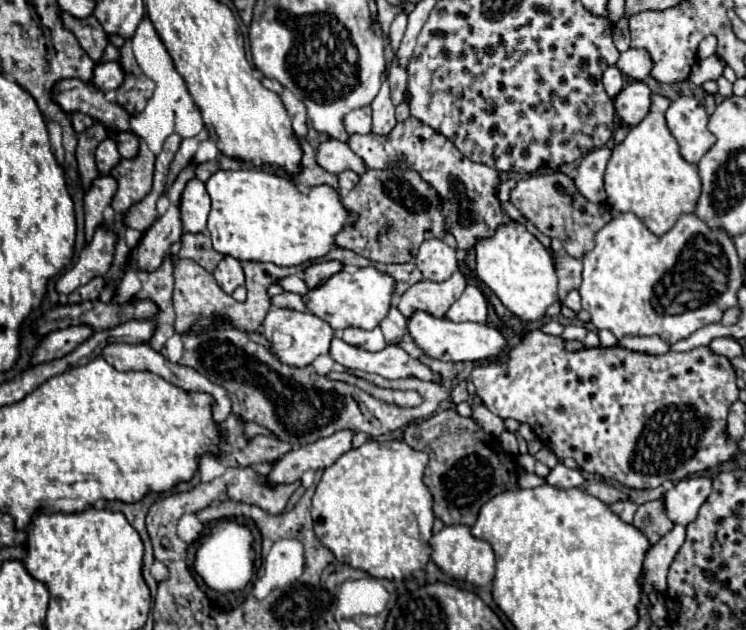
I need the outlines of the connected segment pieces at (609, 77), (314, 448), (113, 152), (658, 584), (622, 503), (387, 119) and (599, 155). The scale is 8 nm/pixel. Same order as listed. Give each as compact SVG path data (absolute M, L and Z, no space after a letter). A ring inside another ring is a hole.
M609 66L603 72L603 86L605 86L605 92L609 94L609 98L615 98L623 90L623 74L617 66Z
M339 430L299 450L291 450L273 464L269 472L269 484L289 484L299 480L305 470L331 466L339 456L351 450L353 434L353 430Z
M107 136L107 138L99 144L99 148L97 148L97 152L95 152L95 160L97 160L97 168L99 168L101 172L109 172L113 166L119 164L121 154L119 154L119 150L117 150L117 142L115 142L111 136Z
M675 524L669 534L665 534L649 552L645 558L645 578L641 584L653 584L661 594L667 588L667 572L669 566L677 554L677 550L683 546L687 536L687 528L681 524Z
M619 500L615 504L611 504L613 512L619 514L625 522L633 522L633 516L635 516L635 510L637 510L637 502L633 500Z
M383 82L377 98L371 102L373 106L373 132L375 134L389 134L397 120L395 120L395 106L389 96L389 82Z
M609 146L587 152L573 178L577 190L593 204L601 204L607 200L607 194L603 188L603 174L605 174L605 166L607 166L609 158L611 158Z

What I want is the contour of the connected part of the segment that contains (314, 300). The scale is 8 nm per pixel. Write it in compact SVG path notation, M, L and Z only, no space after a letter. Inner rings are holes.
M367 266L367 268L355 270L353 274L349 274L347 270L335 274L325 284L309 290L303 296L303 300L307 304L307 310L313 312L317 318L325 320L333 330L343 330L349 326L373 330L389 314L395 288L397 288L397 282L393 276L379 272L373 266Z

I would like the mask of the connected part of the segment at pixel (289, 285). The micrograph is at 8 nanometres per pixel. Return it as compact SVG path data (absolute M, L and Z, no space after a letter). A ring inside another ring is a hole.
M299 276L283 278L279 284L283 286L283 290L287 290L287 292L297 292L297 294L305 294L305 292L309 290L309 288L307 288L307 284L305 284Z

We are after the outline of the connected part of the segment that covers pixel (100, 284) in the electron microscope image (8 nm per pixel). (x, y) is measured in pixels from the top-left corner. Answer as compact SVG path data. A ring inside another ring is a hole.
M99 276L99 278L93 278L91 282L87 282L85 286L81 286L79 288L79 296L81 296L81 300L97 300L103 288L105 288L105 282Z

